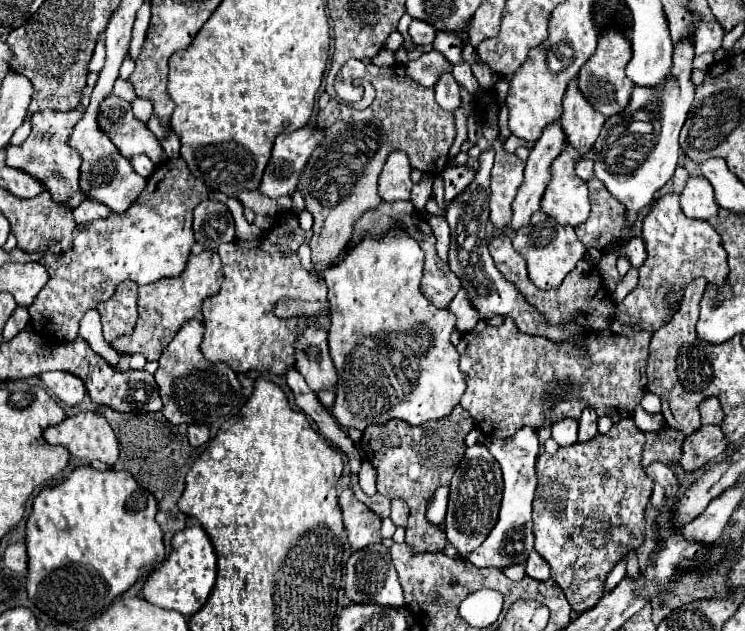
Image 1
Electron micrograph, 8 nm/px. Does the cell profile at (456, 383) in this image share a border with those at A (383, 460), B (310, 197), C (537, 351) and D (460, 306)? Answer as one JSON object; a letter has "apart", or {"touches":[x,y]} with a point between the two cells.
{"A":{"touches":[411,423]},"B":{"touches":[327,269]},"C":{"touches":[465,372]},"D":{"touches":[454,315]}}

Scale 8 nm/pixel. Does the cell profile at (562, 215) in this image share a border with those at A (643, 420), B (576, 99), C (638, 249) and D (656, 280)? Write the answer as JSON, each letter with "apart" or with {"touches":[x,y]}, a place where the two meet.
{"A":"apart","B":{"touches":[576,148]},"C":"apart","D":"apart"}

